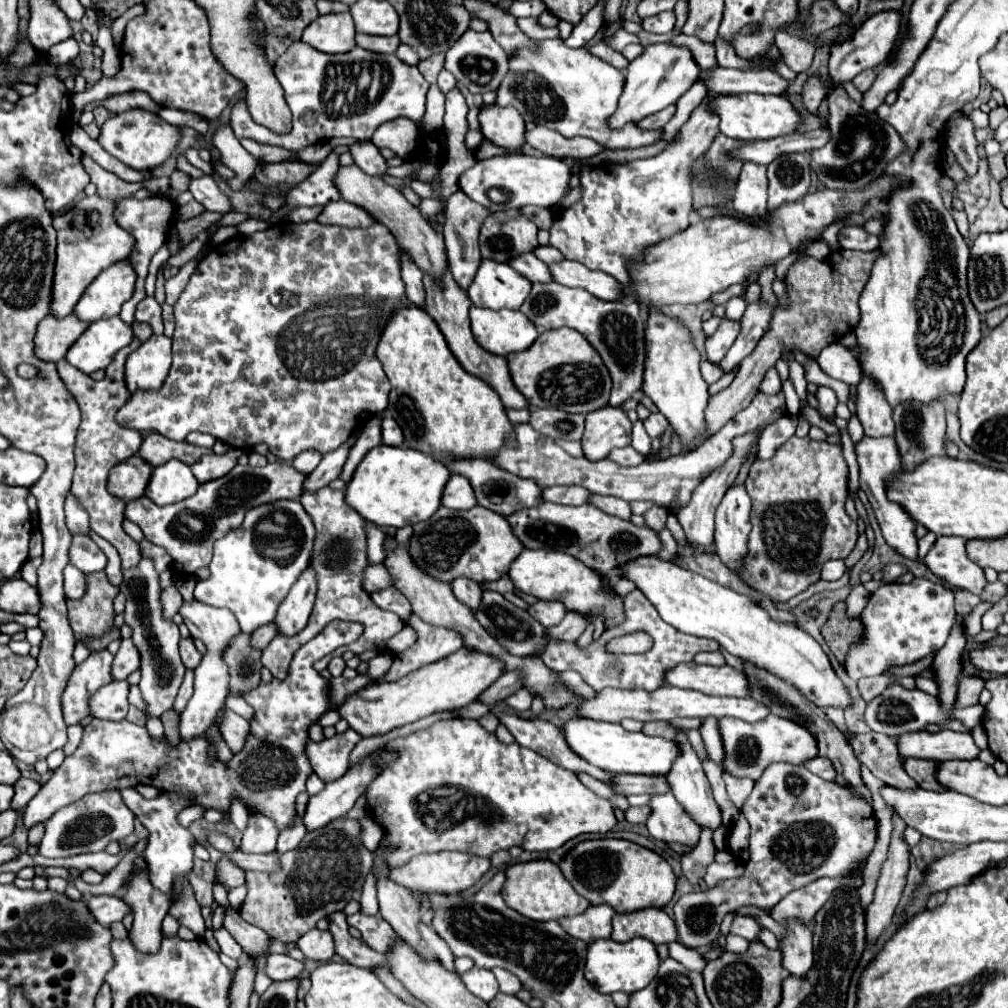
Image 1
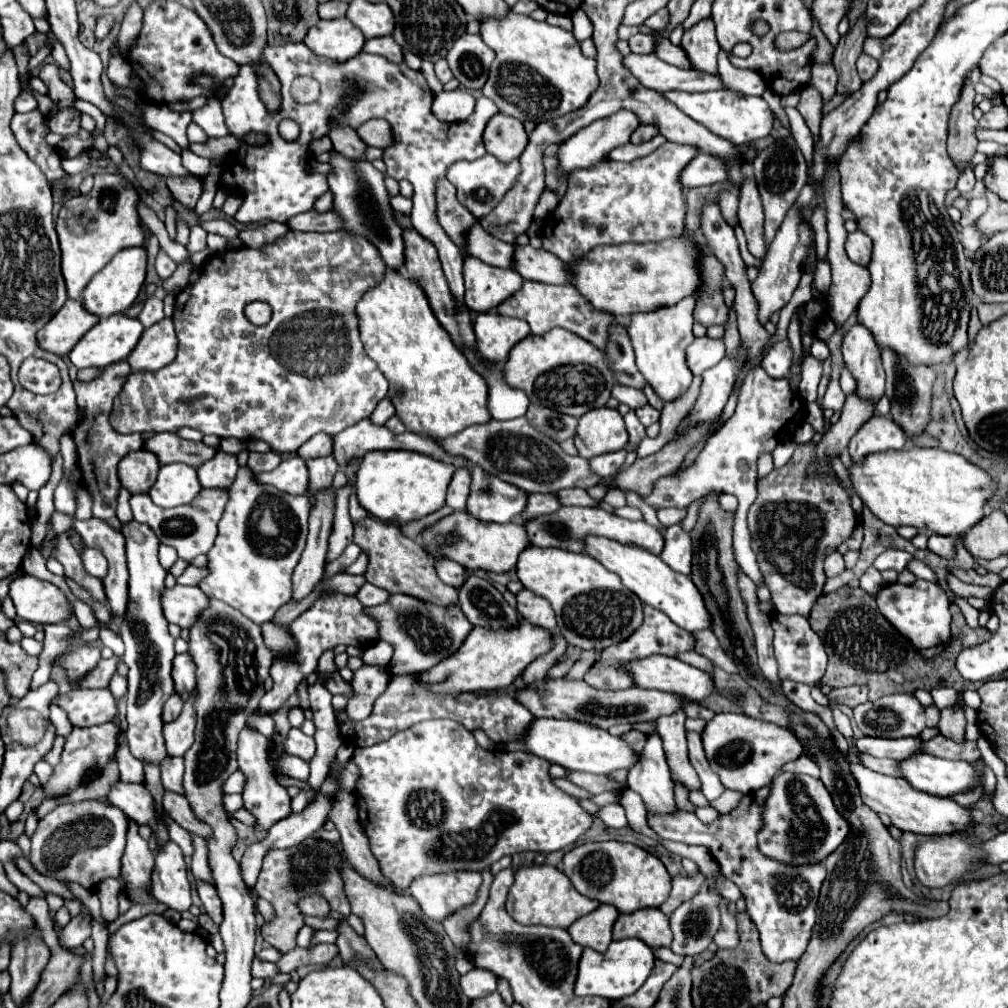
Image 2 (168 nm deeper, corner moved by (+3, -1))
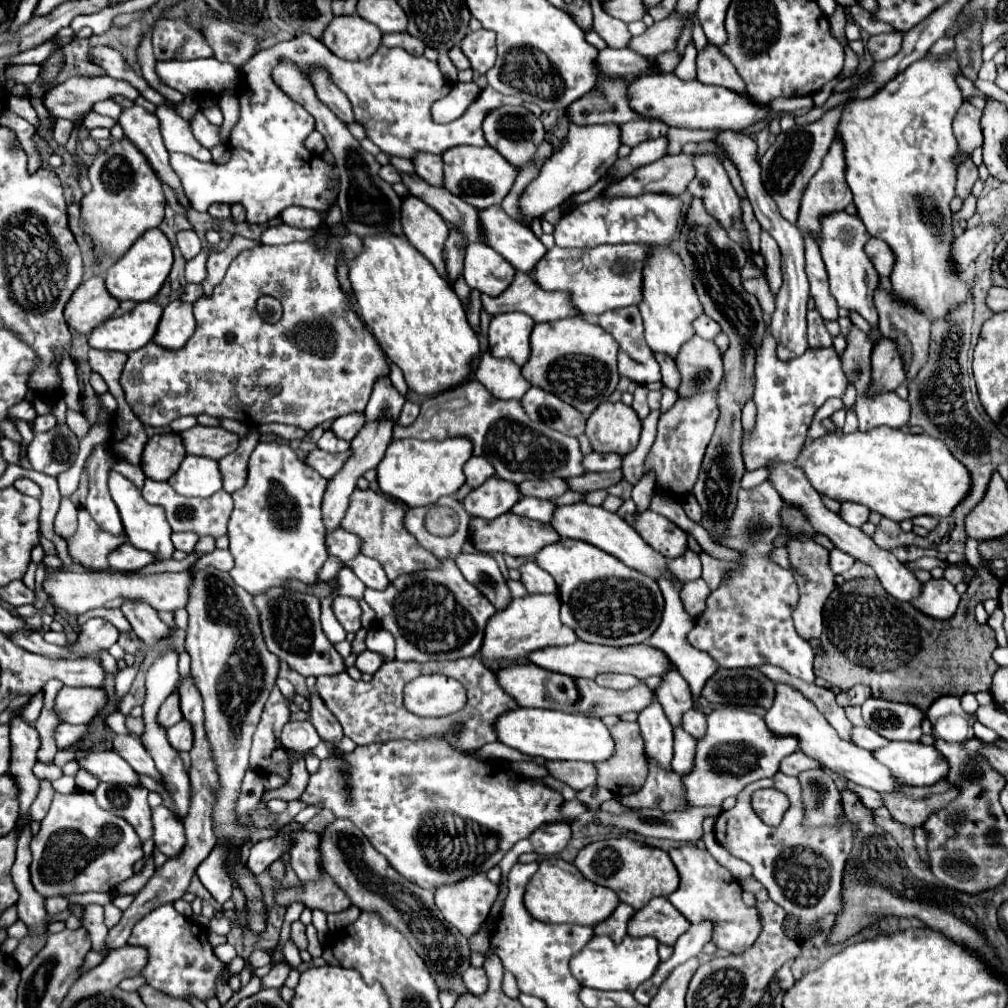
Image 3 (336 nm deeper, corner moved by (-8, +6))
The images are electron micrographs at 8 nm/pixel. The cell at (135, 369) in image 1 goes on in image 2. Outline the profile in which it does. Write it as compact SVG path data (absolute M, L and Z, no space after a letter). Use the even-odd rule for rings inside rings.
M164 318L140 336L140 342L126 362L132 366L132 372L156 372L176 358L176 346L174 324L170 318Z

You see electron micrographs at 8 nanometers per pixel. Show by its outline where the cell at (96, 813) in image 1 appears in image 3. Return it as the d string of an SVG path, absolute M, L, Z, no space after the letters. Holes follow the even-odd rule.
M57 793L39 833L31 841L31 853L31 883L43 899L87 891L111 893L119 883L135 875L133 865L143 859L141 839L135 829L125 819L101 809L91 793Z

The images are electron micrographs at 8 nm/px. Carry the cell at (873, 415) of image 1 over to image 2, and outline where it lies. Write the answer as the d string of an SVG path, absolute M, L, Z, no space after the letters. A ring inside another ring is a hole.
M860 324L852 326L842 342L846 368L856 380L856 394L868 402L878 402L884 396L884 368L874 336Z

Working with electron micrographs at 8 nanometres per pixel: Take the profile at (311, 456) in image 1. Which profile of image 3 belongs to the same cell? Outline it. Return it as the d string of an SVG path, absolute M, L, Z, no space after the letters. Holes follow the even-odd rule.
M351 413L351 415L343 415L343 417L335 419L335 423L333 423L331 429L341 439L351 441L363 425L365 425L365 413Z

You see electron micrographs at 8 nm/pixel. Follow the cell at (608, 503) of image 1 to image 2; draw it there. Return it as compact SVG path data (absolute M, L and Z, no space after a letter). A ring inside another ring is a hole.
M570 488L570 490L560 490L556 492L562 506L588 506L588 508L598 508L602 500L592 498L586 490L582 488Z

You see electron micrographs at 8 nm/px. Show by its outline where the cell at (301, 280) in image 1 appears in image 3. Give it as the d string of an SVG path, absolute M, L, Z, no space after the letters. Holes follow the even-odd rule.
M347 235L343 239L331 237L329 245L325 249L317 249L311 241L305 241L305 243L287 243L287 245L255 245L253 249L241 251L231 261L225 279L215 287L213 295L211 297L201 297L193 303L197 329L195 329L193 337L187 341L187 347L183 347L181 351L153 351L153 341L151 341L151 343L147 343L147 347L141 347L139 351L127 353L127 363L125 363L123 373L121 373L121 387L125 391L125 401L135 411L135 415L141 419L141 423L151 425L151 427L165 427L181 415L207 413L207 415L213 415L213 417L237 419L237 421L245 423L247 427L257 427L257 425L265 425L265 423L285 423L285 425L301 427L305 431L313 431L317 425L321 425L327 419L335 419L335 417L341 417L341 415L347 415L347 413L353 413L353 411L365 411L365 405L367 405L367 399L371 395L373 383L381 375L389 375L389 365L387 365L387 359L385 359L383 351L379 349L377 341L363 327L363 323L359 321L357 313L353 311L347 295L341 291L339 281L337 281L337 255L343 253L345 263L351 263L351 259L361 253L361 249L363 249L361 239L357 235ZM261 295L271 295L283 305L283 317L275 325L265 323L259 317L257 309L255 309L255 303Z

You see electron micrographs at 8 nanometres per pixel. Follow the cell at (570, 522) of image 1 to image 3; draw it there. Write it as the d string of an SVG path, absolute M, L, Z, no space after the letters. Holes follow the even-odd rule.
M645 511L641 515L627 515L625 521L631 523L631 527L645 539L645 543L651 543L655 551L663 551L667 559L675 559L687 549L687 533L663 515Z

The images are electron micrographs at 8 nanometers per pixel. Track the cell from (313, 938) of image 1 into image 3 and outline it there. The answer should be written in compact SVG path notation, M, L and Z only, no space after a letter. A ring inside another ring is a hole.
M277 963L265 977L261 977L261 989L279 989L285 983L289 971L291 967L287 963Z

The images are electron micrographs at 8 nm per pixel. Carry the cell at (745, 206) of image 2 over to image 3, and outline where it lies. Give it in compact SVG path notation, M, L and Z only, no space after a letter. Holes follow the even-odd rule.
M761 235L761 255L765 259L765 277L773 295L777 295L781 287L781 251L771 235Z

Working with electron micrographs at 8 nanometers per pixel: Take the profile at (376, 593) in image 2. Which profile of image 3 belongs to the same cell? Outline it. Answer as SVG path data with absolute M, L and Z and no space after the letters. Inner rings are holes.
M359 553L351 561L343 561L343 567L349 567L371 589L381 591L381 589L385 589L389 585L389 579L387 579L383 567L379 565L379 561L375 561L371 557L365 557L363 553Z

